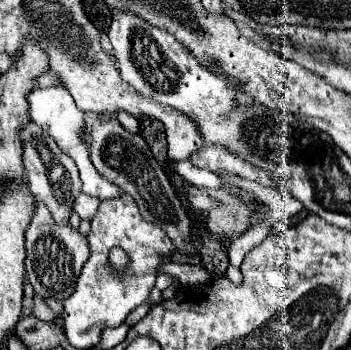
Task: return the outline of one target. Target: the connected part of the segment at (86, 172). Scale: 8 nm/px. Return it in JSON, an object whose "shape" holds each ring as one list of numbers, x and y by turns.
{"shape":[[48,87,48,89,34,89,32,93,28,93,28,103,30,103,30,117,36,125,42,127,42,131,46,131,56,143,58,147,70,155,80,171,80,178,82,180,82,191,98,197,100,201,104,199,112,199,121,195,120,189,102,179,100,173,96,173,92,161,90,161,90,155,88,155,88,143,84,139,84,131,86,131,86,121,84,121,84,111,80,111,72,99,72,95,64,89,64,87]]}

